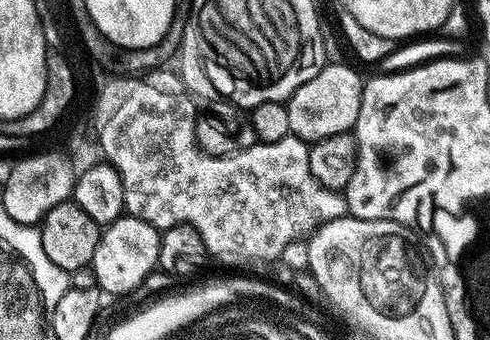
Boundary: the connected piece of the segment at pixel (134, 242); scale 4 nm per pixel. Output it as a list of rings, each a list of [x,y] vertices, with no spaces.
[[[129,215],[117,217],[115,221],[102,229],[102,238],[96,247],[96,255],[92,262],[97,288],[103,294],[130,293],[138,289],[146,281],[150,272],[158,269],[158,256],[162,246],[162,233],[152,227],[144,219],[136,219]]]

